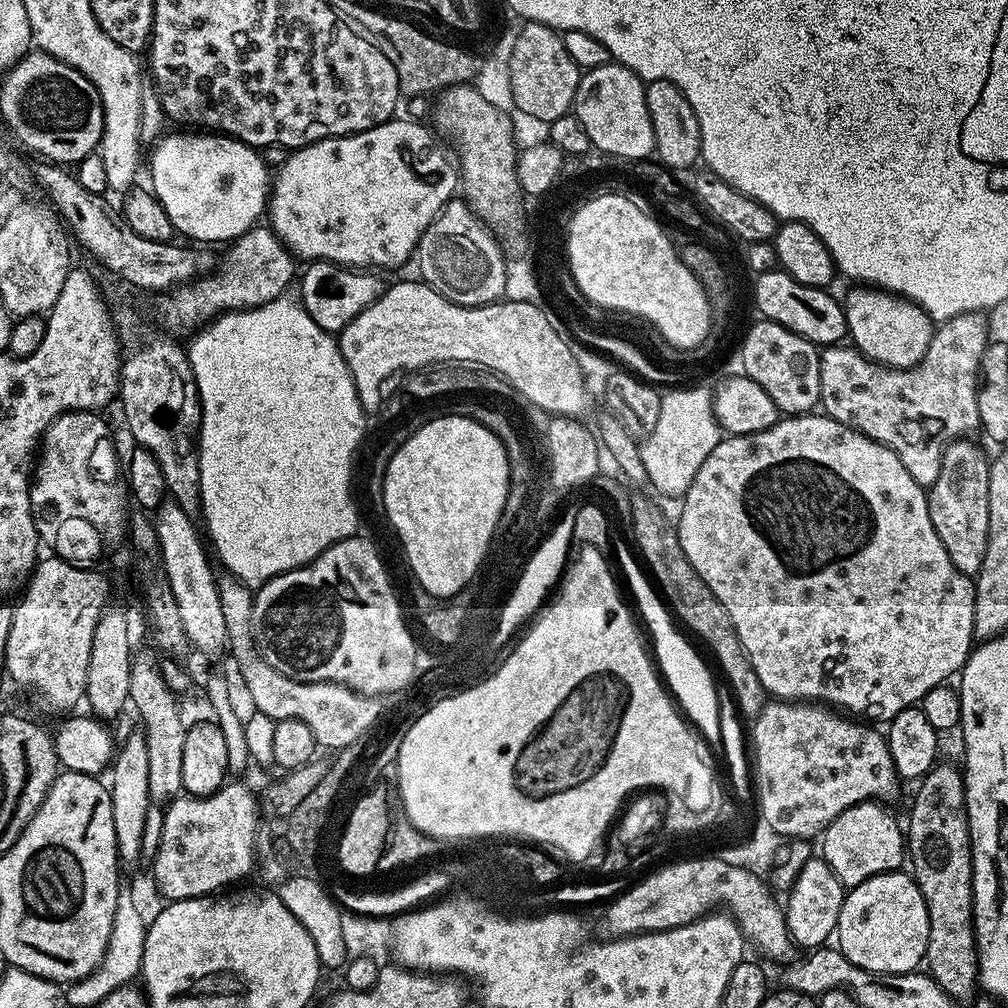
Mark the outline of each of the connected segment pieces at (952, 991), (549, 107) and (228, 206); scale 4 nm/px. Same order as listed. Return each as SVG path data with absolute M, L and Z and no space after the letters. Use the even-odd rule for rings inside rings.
M937 762L919 781L920 789L912 800L906 820L906 856L912 860L910 875L925 899L929 914L929 940L924 960L926 972L938 986L957 1002L964 1002L978 992L980 965L976 963L976 932L972 926L972 843L964 797L964 774L959 767Z
M528 22L521 32L515 33L513 53L508 60L510 86L518 110L534 114L537 118L553 121L569 115L576 99L576 87L582 70L566 54L563 35L544 24Z
M200 134L204 136L167 136L161 135L155 141L154 147L156 149L152 152L152 184L150 183L151 191L154 193L157 200L159 200L162 207L166 210L166 214L170 218L173 229L177 233L180 232L184 236L189 236L189 241L192 242L212 242L208 240L224 240L223 242L231 242L240 236L249 228L257 223L256 220L265 215L266 205L270 195L270 168L264 165L264 160L257 149L252 148L248 144L243 144L241 140L234 140L230 136L223 134Z

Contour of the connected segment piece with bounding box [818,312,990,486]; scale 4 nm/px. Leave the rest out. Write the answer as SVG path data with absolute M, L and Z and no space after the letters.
M967 312L966 314L958 314L954 318L943 321L933 331L932 341L926 350L926 354L920 359L920 363L913 368L886 368L882 364L875 364L873 360L868 360L866 357L855 348L855 346L828 346L820 352L820 387L818 389L818 401L822 407L823 415L829 416L832 420L837 420L845 429L855 430L862 433L863 436L868 436L872 440L878 440L881 444L886 444L900 454L900 459L907 462L906 467L911 476L916 477L916 483L921 486L931 486L936 481L936 471L938 468L937 461L920 460L924 456L924 448L920 445L920 423L923 420L929 420L928 428L936 436L952 436L948 438L960 438L964 432L977 431L980 428L980 415L978 414L978 402L976 401L976 393L978 391L978 377L982 372L984 363L984 352L987 350L990 343L989 321L986 319L984 312Z

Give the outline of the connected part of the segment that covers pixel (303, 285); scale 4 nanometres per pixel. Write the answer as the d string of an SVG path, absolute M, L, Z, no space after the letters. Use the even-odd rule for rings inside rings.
M314 260L299 277L300 293L298 299L304 309L312 315L314 322L322 326L322 330L338 334L346 327L366 306L370 306L385 290L385 281L379 280L377 273L372 270L357 270L346 268L339 264L332 264L328 260Z

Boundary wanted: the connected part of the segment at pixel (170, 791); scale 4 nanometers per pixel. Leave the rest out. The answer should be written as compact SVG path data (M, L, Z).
M135 651L131 657L130 664L130 684L129 703L135 706L135 713L139 718L144 737L146 738L146 748L149 757L149 787L148 793L155 803L164 804L175 799L183 789L182 784L182 751L187 732L187 723L183 721L178 706L177 697L166 684L158 665L157 657L154 658L150 652Z

